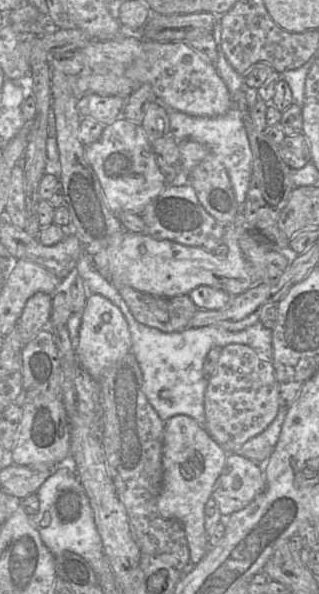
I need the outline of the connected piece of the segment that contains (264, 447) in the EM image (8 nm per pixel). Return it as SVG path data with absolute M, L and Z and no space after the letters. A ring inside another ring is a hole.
M281 407L275 420L263 432L249 439L231 452L258 464L264 464L278 443L288 408Z

